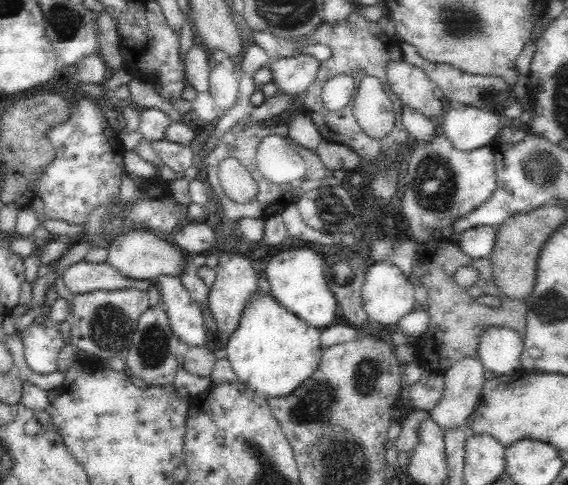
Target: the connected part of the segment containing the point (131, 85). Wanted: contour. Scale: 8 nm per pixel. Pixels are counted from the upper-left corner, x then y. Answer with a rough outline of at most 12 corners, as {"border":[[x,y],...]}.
{"border":[[133,77],[127,85],[139,109],[158,108],[172,121],[183,114],[155,92],[151,83]]}

